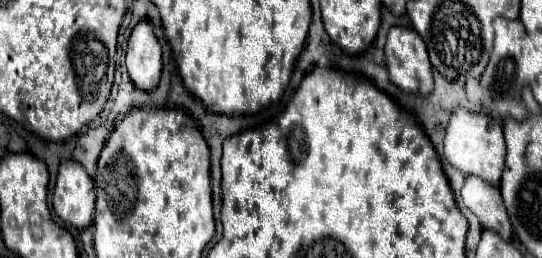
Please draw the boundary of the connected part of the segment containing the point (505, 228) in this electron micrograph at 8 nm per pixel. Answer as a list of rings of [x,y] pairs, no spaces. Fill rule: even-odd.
[[[468,176],[462,188],[462,200],[478,216],[486,230],[494,230],[504,240],[512,238],[512,224],[502,202],[502,194],[496,186],[490,186],[482,178]]]

